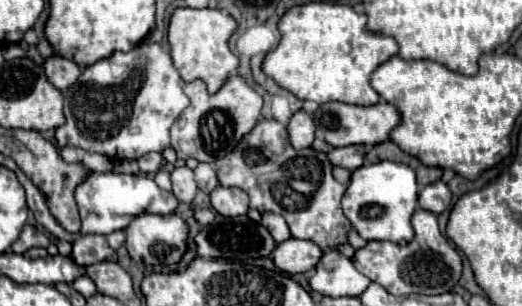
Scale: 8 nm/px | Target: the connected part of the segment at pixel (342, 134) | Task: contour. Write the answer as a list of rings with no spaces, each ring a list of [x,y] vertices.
[[[328,102],[320,104],[318,110],[312,114],[316,128],[322,132],[324,140],[330,146],[350,146],[350,144],[364,144],[374,146],[378,142],[390,140],[390,130],[398,126],[400,114],[388,102],[378,102],[372,106],[352,106],[344,102]]]

